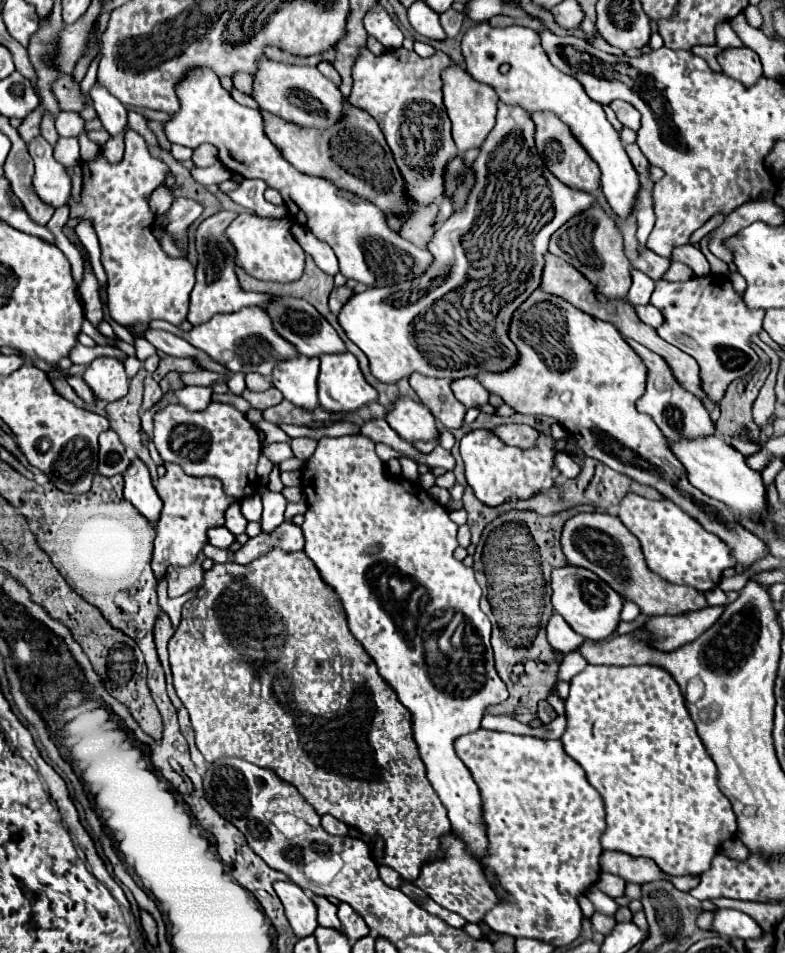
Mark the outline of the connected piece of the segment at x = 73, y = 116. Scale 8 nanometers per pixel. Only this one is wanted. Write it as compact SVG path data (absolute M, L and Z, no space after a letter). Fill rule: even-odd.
M62 111L56 117L56 131L60 137L78 137L84 131L84 119L76 111Z

